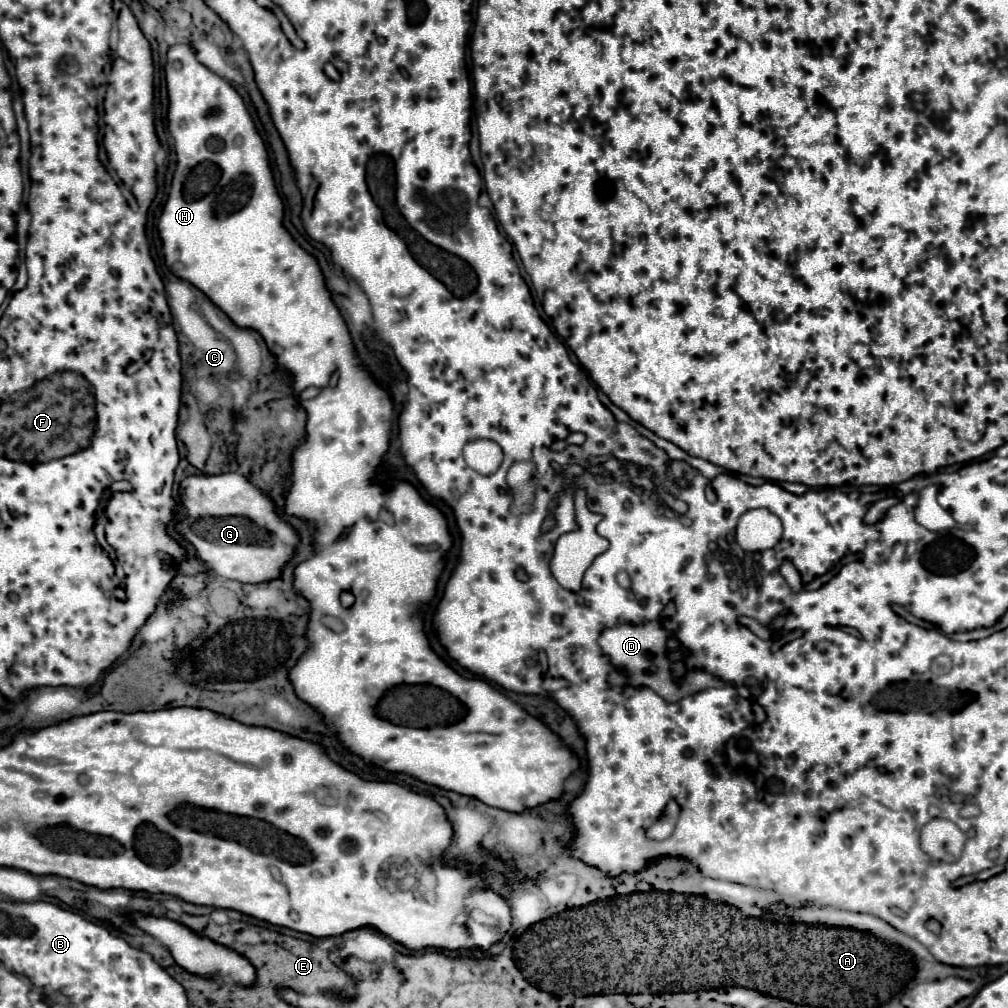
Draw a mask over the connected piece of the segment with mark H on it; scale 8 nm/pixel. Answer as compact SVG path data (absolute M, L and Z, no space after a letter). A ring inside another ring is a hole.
M177 44L177 46L171 46L169 52L167 52L167 64L165 64L165 82L167 82L167 94L169 94L169 112L167 112L167 124L169 124L169 132L173 136L173 142L175 142L175 154L177 154L177 168L175 168L175 174L173 174L173 180L171 180L171 190L169 190L169 198L163 206L163 214L159 218L159 236L161 236L161 242L163 242L163 254L165 254L165 264L167 268L181 280L187 280L191 282L195 288L199 288L205 296L209 296L209 300L219 306L235 326L239 328L251 328L251 330L257 330L269 352L275 356L275 364L279 370L287 370L289 374L293 374L293 392L301 392L305 390L307 386L317 386L321 390L319 396L311 398L311 400L305 400L301 402L301 406L305 408L307 412L307 426L305 426L305 440L293 450L291 454L291 476L289 476L289 482L291 482L291 488L285 490L285 514L287 516L295 516L295 518L301 518L305 522L311 522L315 526L315 538L313 538L313 546L315 546L315 552L301 564L295 566L295 572L293 572L293 588L297 588L297 594L299 596L305 596L305 600L311 604L311 612L309 612L309 652L305 652L305 656L301 656L301 660L297 660L297 668L291 668L289 672L289 680L293 684L293 690L297 694L299 700L307 702L309 706L313 706L323 722L333 728L337 732L337 738L341 742L343 748L347 748L349 752L357 754L359 758L363 758L367 764L373 764L375 768L383 768L383 770L389 770L389 772L403 772L403 774L409 774L421 782L427 782L427 784L433 784L433 786L439 786L439 788L445 788L445 790L453 790L453 792L459 792L459 794L465 794L465 796L473 796L481 802L485 802L487 806L495 806L495 808L501 808L501 810L509 810L509 812L521 812L525 808L533 808L537 804L543 804L543 802L549 802L553 798L559 798L561 792L563 792L563 782L567 776L571 776L577 768L579 768L579 760L573 756L573 752L569 748L565 748L561 744L561 740L543 724L539 722L537 718L529 716L521 706L517 706L515 702L511 702L505 694L497 692L495 688L491 688L485 680L467 680L467 678L461 678L453 668L449 668L431 648L429 648L429 642L423 634L423 624L421 624L421 618L417 616L417 608L419 604L423 602L429 602L433 596L435 596L435 588L437 588L437 580L439 580L439 574L443 570L443 556L445 552L451 548L451 534L447 530L447 520L445 516L431 504L427 504L425 500L421 500L419 492L409 484L409 482L399 482L395 486L395 490L389 490L385 494L381 494L381 488L377 484L371 484L371 478L375 474L375 468L381 464L381 456L387 452L389 448L389 430L391 430L391 414L393 414L393 404L391 404L391 398L385 390L381 390L369 372L365 372L361 366L357 366L357 358L355 358L355 352L353 352L353 344L351 344L351 336L349 336L349 330L337 310L337 306L333 304L331 300L331 294L327 292L325 288L325 282L323 282L323 274L319 270L319 264L313 256L309 256L291 236L289 232L283 228L283 202L277 194L277 188L275 188L275 182L273 182L273 174L271 174L271 168L269 168L269 158L267 158L267 150L265 150L265 144L261 140L261 136L257 134L255 130L255 124L241 100L241 96L235 92L235 88L225 82L221 76L217 76L215 72L211 72L209 68L205 68L197 58L195 58L195 50L187 44ZM337 374L339 380L337 380L337 386L331 386L329 380L331 376ZM381 508L387 508L395 522L393 524L387 524L383 520L379 520L379 512ZM341 590L351 590L355 594L355 604L351 608L343 608L341 602L339 602L339 594ZM323 614L325 616L331 616L331 618L337 618L337 628L331 628L327 624L323 624ZM395 684L431 684L431 686L441 686L445 692L453 694L459 702L463 702L463 706L467 708L467 716L455 724L449 724L449 726L435 726L435 728L399 728L387 720L381 720L377 718L375 714L375 704L379 702L379 698L383 696L383 692L387 692L391 686Z

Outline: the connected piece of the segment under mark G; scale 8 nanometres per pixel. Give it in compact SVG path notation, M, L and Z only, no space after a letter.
M227 472L217 476L207 476L207 474L187 476L179 484L179 496L181 496L181 506L187 510L187 514L183 520L175 524L175 530L181 534L181 538L187 544L195 548L195 554L205 564L207 574L215 578L225 578L225 580L259 584L259 582L277 578L279 570L293 556L293 550L299 542L295 530L277 516L275 504L271 502L271 498L267 498L259 488L255 488L241 474Z

